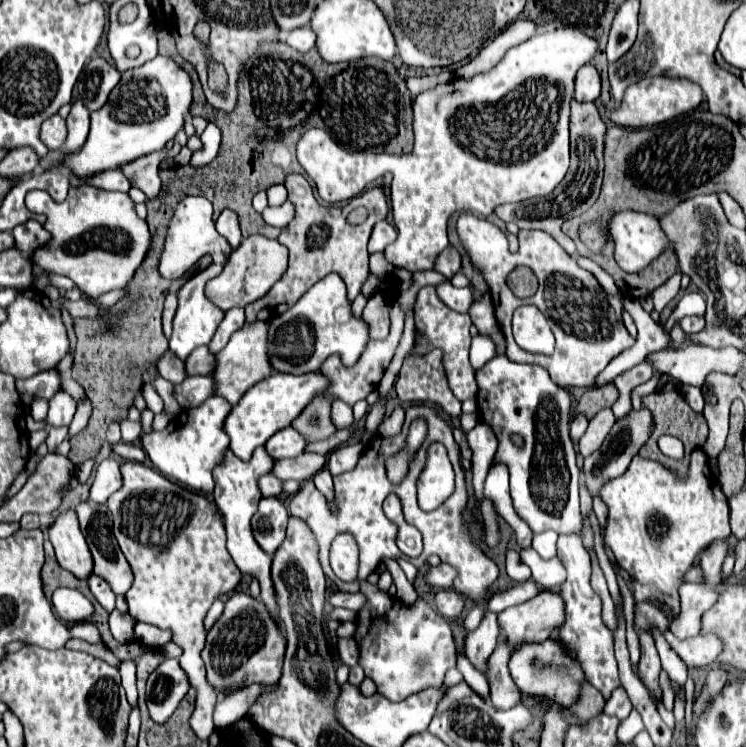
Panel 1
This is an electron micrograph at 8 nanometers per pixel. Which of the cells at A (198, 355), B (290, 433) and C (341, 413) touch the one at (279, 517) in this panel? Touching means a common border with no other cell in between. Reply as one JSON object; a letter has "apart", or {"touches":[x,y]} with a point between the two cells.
{"A":"apart","B":"apart","C":"apart"}

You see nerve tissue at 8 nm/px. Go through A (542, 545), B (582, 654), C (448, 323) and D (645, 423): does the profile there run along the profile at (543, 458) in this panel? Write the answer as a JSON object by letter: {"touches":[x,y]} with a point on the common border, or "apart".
{"A":{"touches":[548,530]},"B":{"touches":[570,533]},"C":{"touches":[477,384]},"D":{"touches":[580,470]}}

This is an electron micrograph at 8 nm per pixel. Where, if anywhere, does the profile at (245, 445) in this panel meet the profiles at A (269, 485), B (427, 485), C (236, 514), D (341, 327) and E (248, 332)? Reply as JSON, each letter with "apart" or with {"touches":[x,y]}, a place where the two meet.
{"A":"apart","B":"apart","C":{"touches":[242,459]},"D":{"touches":[294,373]},"E":{"touches":[252,387]}}

